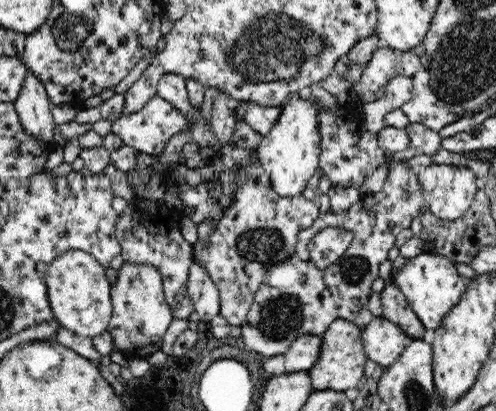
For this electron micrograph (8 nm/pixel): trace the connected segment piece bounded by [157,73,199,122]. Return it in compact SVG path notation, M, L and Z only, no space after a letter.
M169 73L160 78L157 85L157 95L171 102L182 114L184 114L185 121L188 122L198 117L199 113L192 107L186 89L186 82L182 76Z

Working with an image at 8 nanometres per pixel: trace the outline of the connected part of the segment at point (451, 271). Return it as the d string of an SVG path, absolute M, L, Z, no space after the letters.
M420 253L405 259L405 263L396 272L393 282L404 293L412 310L417 314L424 330L436 330L443 318L456 306L466 292L469 281L458 273L456 264L452 264L445 256Z

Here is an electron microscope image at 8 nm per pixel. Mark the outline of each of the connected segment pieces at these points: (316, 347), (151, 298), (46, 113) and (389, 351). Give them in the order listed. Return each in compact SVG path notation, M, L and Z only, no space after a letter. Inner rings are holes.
M318 334L300 335L295 338L283 354L286 372L309 371L320 356L322 343L322 335Z
M122 262L122 266L116 271L116 280L111 284L110 300L112 303L112 316L106 331L112 338L114 350L125 355L126 360L134 358L146 359L154 352L161 350L162 339L172 319L171 306L165 299L162 273L159 268L151 264L132 264Z
M27 71L24 86L14 105L24 133L30 135L36 143L48 143L48 146L53 147L56 124L52 118L52 106L42 82L32 71Z
M374 317L371 323L368 323L361 329L361 341L363 342L363 349L370 360L378 363L385 369L403 353L403 350L410 346L413 337L408 336L396 323L390 322L386 317Z

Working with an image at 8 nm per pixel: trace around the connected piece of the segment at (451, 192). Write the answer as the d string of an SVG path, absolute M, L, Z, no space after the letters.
M432 163L417 177L427 204L427 210L442 220L460 218L471 207L474 195L479 191L476 186L477 174L467 166Z

